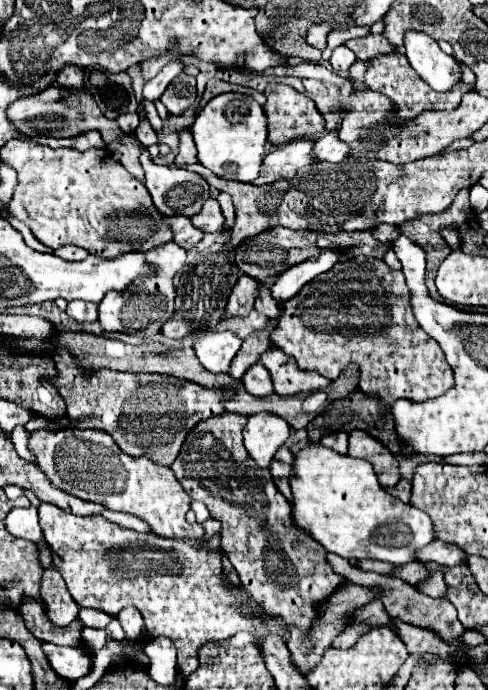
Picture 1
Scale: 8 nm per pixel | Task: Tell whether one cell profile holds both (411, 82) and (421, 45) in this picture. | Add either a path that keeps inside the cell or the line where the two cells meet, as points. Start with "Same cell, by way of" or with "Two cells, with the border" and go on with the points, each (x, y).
Two cells, with the border (404, 53), (407, 56), (408, 64), (411, 64), (411, 67), (419, 74), (419, 77), (426, 81), (435, 91), (450, 91), (458, 82), (462, 81)

